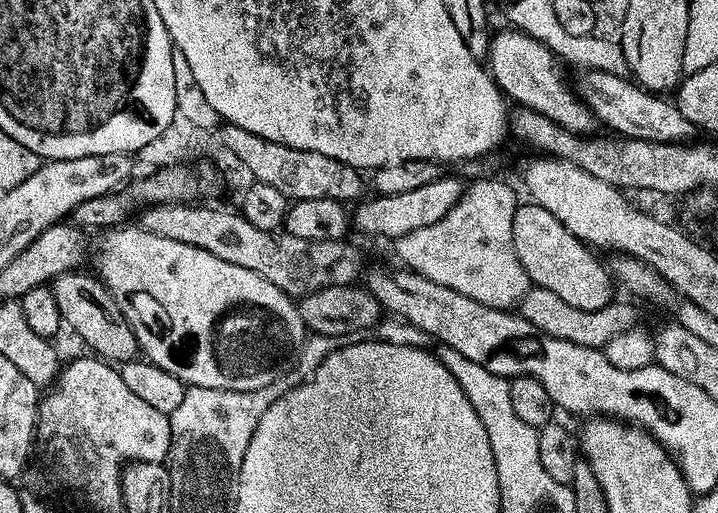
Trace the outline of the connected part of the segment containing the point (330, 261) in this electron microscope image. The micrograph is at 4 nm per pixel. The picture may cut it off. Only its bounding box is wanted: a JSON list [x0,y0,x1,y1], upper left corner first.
[138,202,365,298]

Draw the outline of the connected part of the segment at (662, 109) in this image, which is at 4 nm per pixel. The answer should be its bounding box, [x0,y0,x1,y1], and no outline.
[574,70,697,142]

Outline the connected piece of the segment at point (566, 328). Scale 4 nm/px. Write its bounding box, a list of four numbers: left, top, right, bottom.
[518,287,636,350]

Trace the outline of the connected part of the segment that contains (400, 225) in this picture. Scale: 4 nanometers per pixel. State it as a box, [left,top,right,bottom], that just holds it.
[350,174,465,242]

